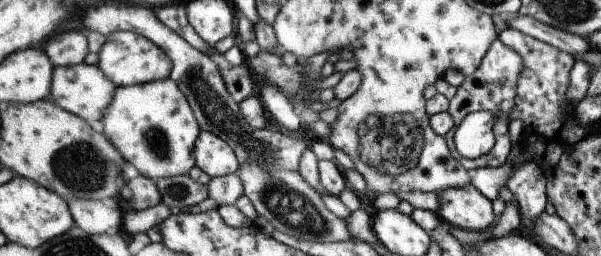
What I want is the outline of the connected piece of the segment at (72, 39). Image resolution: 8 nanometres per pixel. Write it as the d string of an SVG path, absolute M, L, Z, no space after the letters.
M83 30L54 34L42 48L49 54L56 68L78 66L91 53L86 32Z

